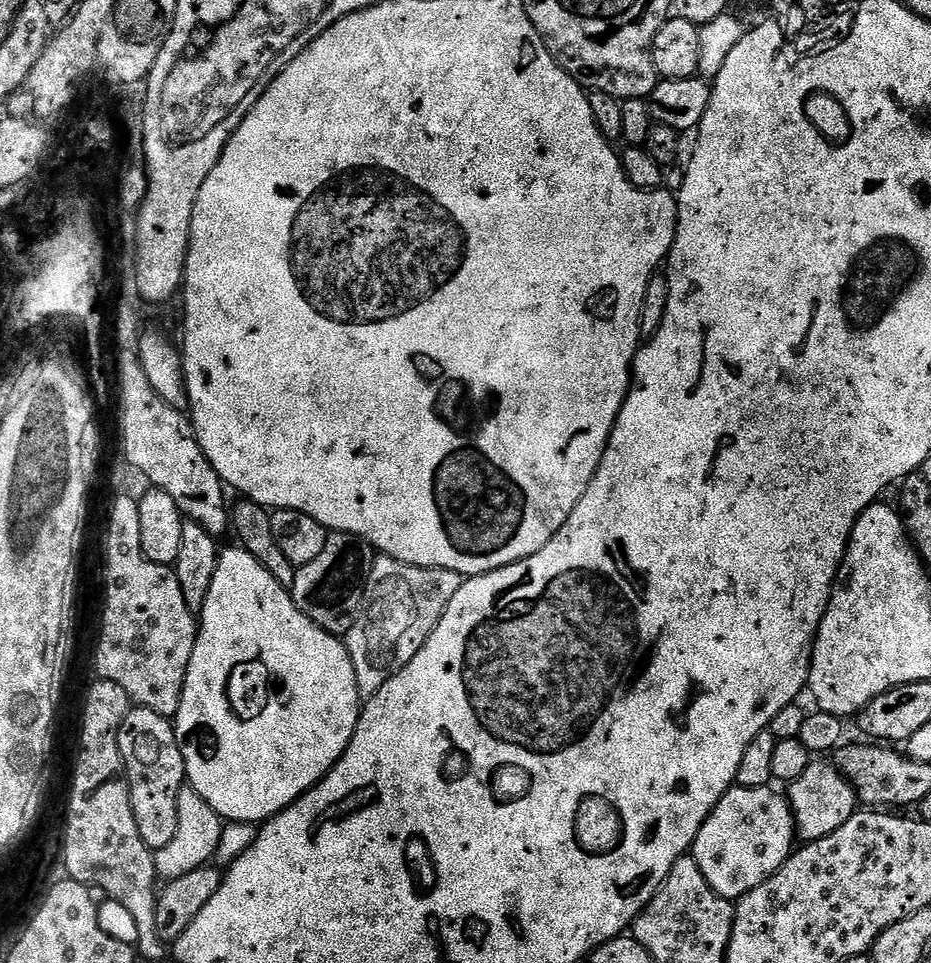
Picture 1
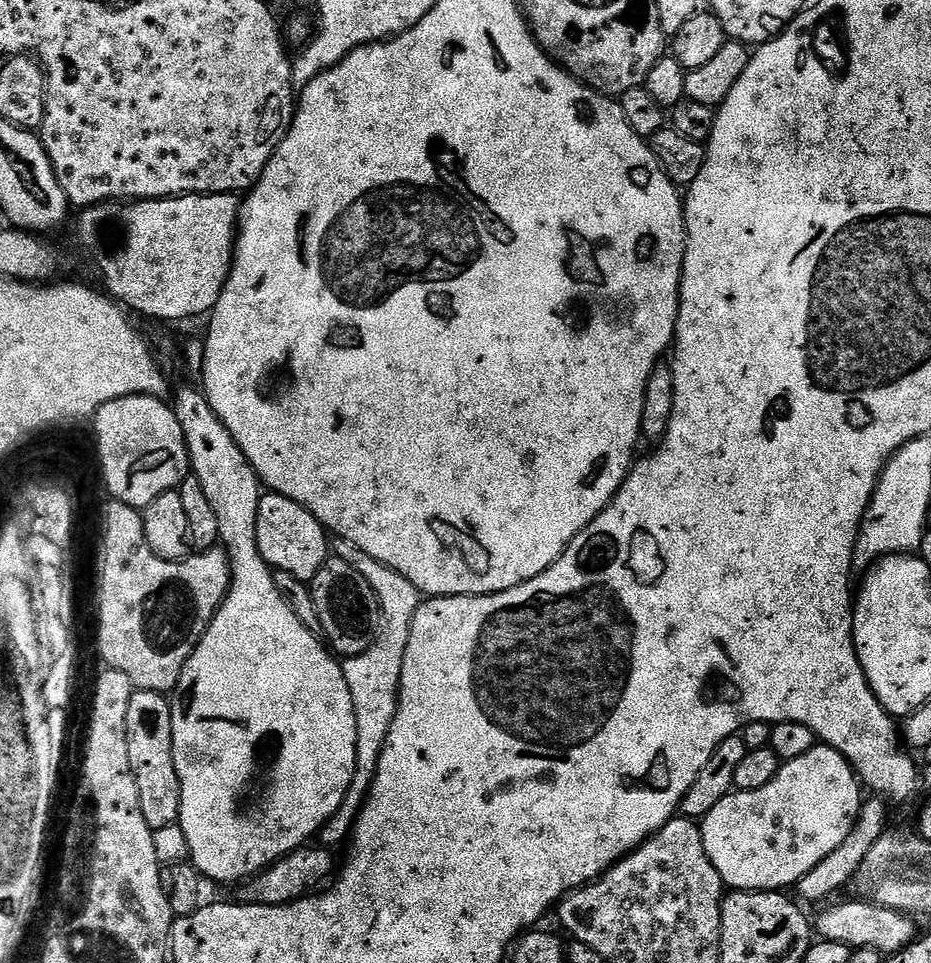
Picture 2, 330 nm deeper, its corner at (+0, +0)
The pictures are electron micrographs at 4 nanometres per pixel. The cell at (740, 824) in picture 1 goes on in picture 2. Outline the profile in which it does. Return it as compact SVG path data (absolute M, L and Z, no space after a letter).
M817 743L815 748L802 754L802 758L783 761L778 774L770 778L762 790L733 791L731 796L722 798L722 802L718 802L718 806L705 815L700 824L706 854L729 889L738 892L791 889L846 841L846 836L854 829L859 818L862 805L860 792L861 781L848 759L827 744Z

